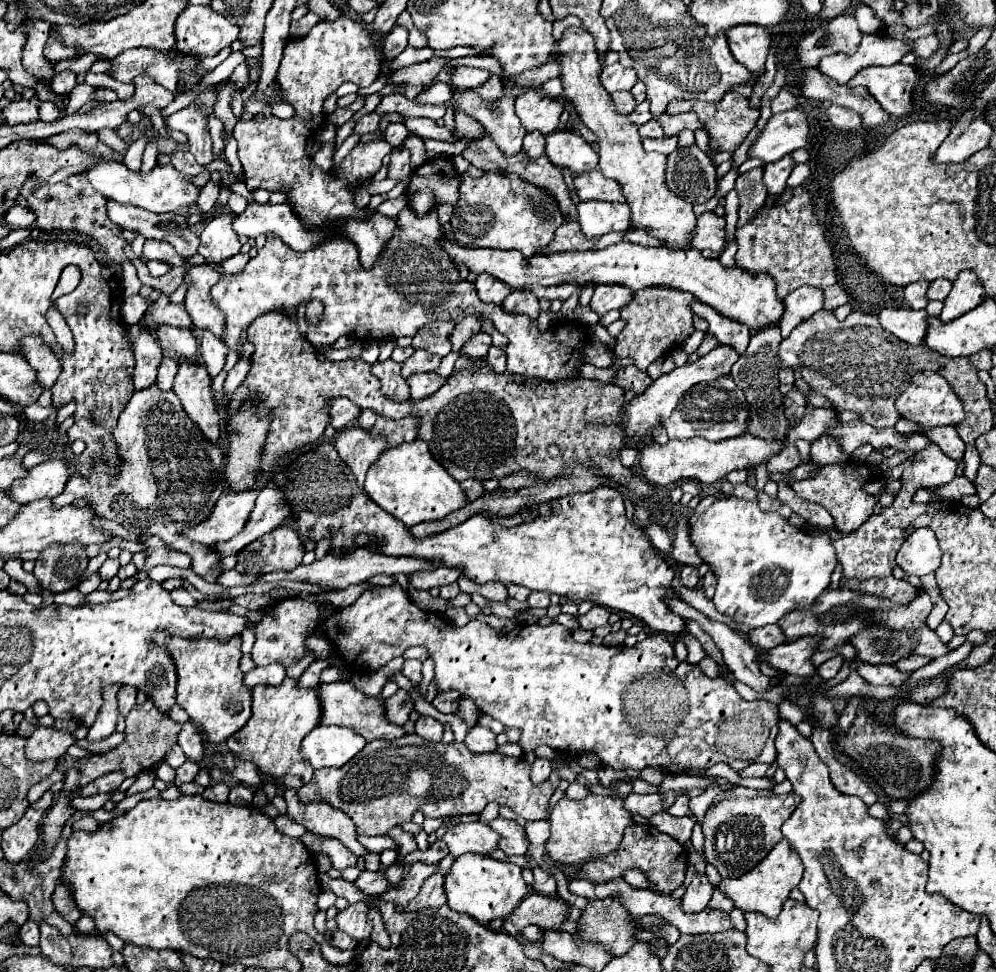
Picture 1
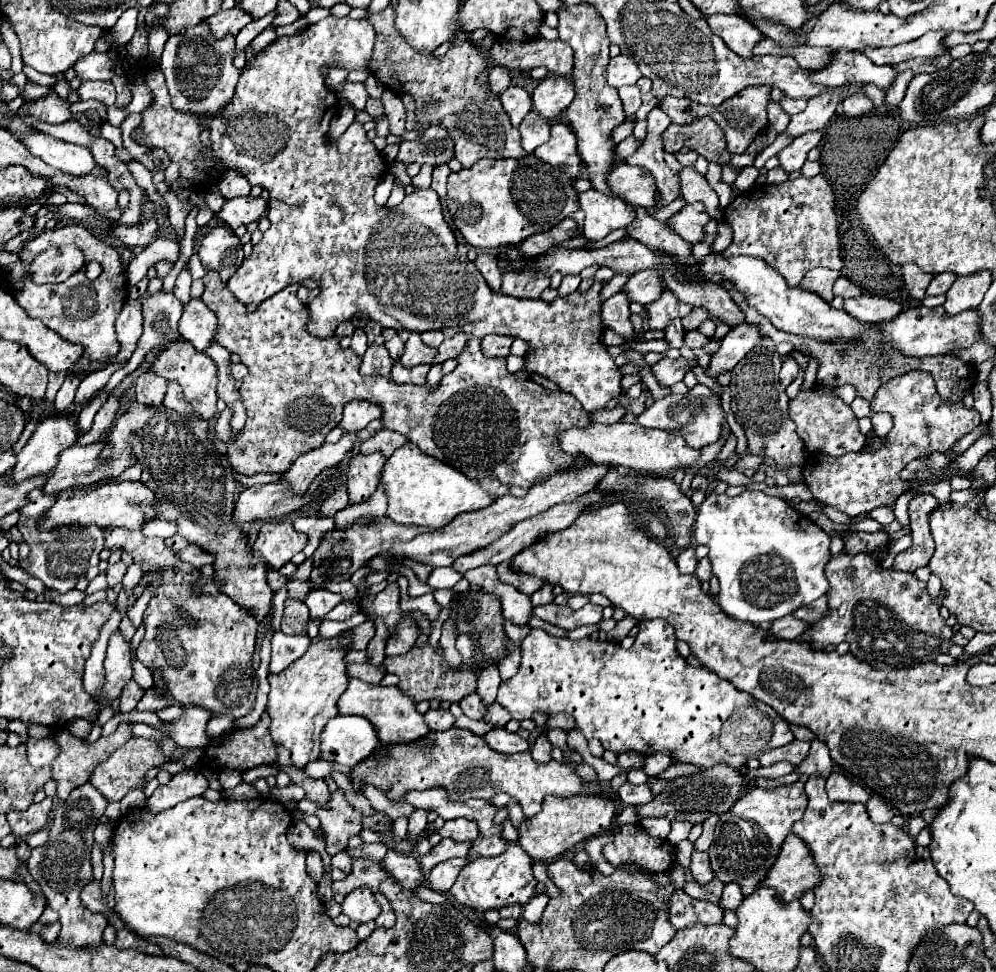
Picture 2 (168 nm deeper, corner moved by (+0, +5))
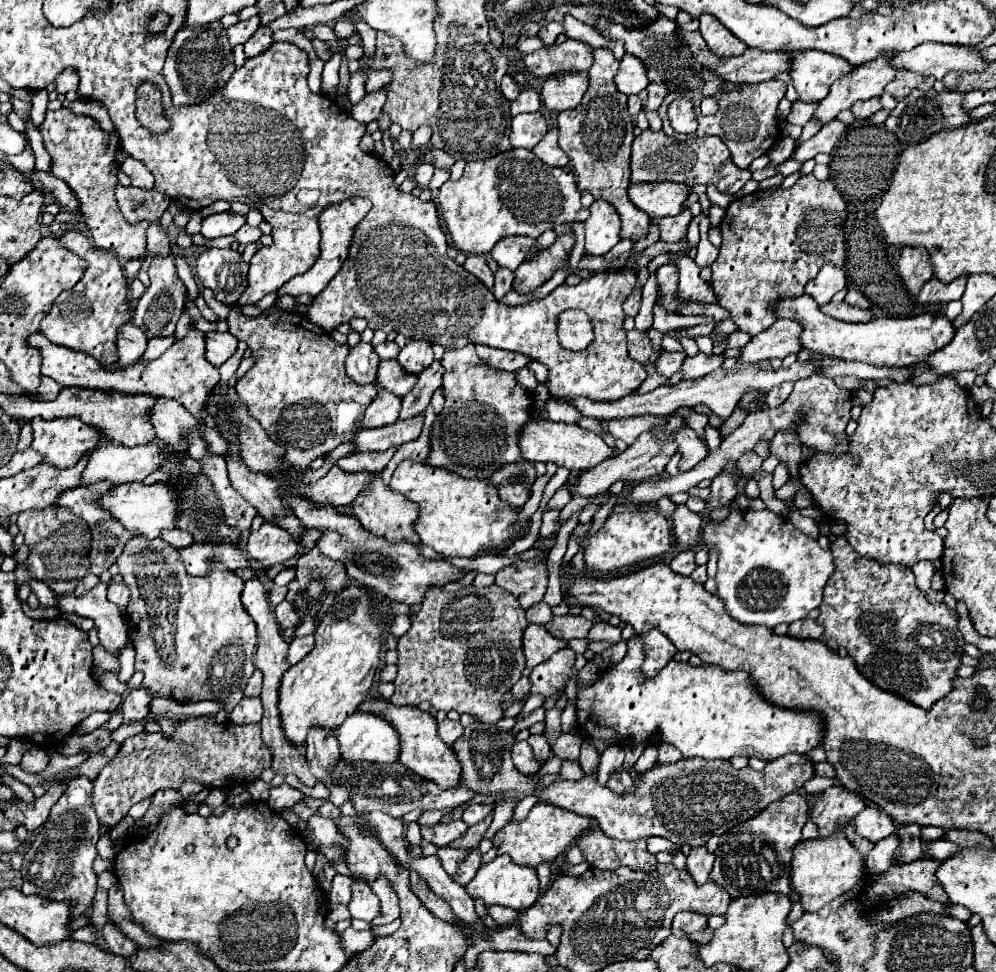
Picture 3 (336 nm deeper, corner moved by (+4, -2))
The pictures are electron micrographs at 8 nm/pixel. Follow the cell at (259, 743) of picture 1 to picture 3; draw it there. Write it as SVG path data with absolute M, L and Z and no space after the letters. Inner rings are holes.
M349 583L335 595L335 603L315 629L315 647L297 665L289 667L279 685L279 713L285 739L295 747L305 747L309 729L319 727L333 733L347 715L367 697L375 669L379 667L383 623L377 617L365 587Z

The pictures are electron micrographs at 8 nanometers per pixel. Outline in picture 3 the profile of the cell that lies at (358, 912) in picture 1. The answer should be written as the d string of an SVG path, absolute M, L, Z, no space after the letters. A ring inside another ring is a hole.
M355 881L351 889L353 889L353 897L351 903L347 905L351 919L373 921L379 915L379 899L373 895L371 887L363 881Z

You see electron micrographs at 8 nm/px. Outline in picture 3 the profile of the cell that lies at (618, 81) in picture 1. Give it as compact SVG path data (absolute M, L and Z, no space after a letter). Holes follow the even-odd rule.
M625 55L619 61L619 71L615 75L615 85L625 95L639 93L641 89L645 89L649 85L649 81L645 77L645 69L643 69L643 65L637 57Z

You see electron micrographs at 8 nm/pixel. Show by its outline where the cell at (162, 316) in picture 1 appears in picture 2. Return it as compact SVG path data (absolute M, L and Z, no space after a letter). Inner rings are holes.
M191 300L185 304L185 312L179 320L179 334L183 340L191 342L199 352L203 352L215 342L217 318L201 300Z

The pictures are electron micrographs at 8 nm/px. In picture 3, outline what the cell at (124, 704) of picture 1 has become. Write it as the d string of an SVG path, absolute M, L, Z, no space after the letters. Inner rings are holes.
M143 687L139 689L131 689L123 703L121 703L121 709L123 709L123 715L125 715L125 723L133 723L133 721L139 721L139 719L145 719L149 715L149 701L151 701L151 693L145 691Z

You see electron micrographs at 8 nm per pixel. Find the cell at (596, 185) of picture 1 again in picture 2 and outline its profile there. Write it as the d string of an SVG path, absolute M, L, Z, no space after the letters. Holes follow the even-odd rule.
M619 164L609 174L609 188L613 188L613 194L623 196L625 202L633 206L653 208L655 206L655 178L639 166Z

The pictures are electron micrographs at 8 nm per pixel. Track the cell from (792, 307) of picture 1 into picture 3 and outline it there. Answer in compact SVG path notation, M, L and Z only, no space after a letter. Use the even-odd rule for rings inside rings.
M831 263L823 265L815 279L811 279L805 287L805 293L811 295L819 305L825 305L831 301L831 297L845 287L845 271L841 267L835 267Z

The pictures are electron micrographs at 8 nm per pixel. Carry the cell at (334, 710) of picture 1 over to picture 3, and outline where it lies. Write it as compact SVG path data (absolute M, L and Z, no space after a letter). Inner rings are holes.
M379 697L379 699L365 699L357 707L357 711L375 713L375 715L387 719L395 727L395 731L399 733L399 745L401 745L399 761L409 771L421 775L423 779L435 781L443 789L457 787L459 775L461 775L461 765L455 759L455 753L451 751L451 747L437 737L437 721L435 721L435 717L431 717L425 711L421 711L419 707L395 707L395 705L389 703L389 699L383 699L383 697Z

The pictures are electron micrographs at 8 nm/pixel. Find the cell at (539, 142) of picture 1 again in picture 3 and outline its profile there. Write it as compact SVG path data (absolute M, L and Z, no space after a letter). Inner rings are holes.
M541 111L521 113L521 115L513 117L509 141L513 147L533 149L543 139L545 133L547 133L547 121L541 115Z

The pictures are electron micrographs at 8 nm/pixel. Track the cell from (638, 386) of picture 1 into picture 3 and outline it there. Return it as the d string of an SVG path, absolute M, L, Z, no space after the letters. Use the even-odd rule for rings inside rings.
M695 355L695 357L687 357L681 365L681 373L683 373L683 381L685 379L699 379L703 375L709 375L711 371L715 371L719 365L723 363L721 355Z

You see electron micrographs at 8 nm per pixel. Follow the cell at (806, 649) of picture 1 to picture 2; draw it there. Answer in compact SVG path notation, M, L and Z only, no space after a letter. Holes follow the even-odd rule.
M841 550L839 556L833 556L825 566L825 576L831 584L827 598L829 598L829 610L827 614L813 624L801 640L811 642L813 648L827 648L829 644L841 644L849 642L851 652L861 662L883 662L893 668L905 668L911 664L923 664L933 662L939 654L947 654L947 650L953 646L953 628L947 626L947 622L941 618L937 604L927 592L927 584L917 580L913 572L901 572L895 568L883 568L875 556L871 554L847 554Z

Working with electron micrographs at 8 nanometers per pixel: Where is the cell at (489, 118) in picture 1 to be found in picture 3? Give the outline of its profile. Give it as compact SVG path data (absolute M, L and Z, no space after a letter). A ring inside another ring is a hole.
M525 89L519 93L519 97L515 101L511 101L511 115L539 111L539 107L541 107L539 93L535 89Z

